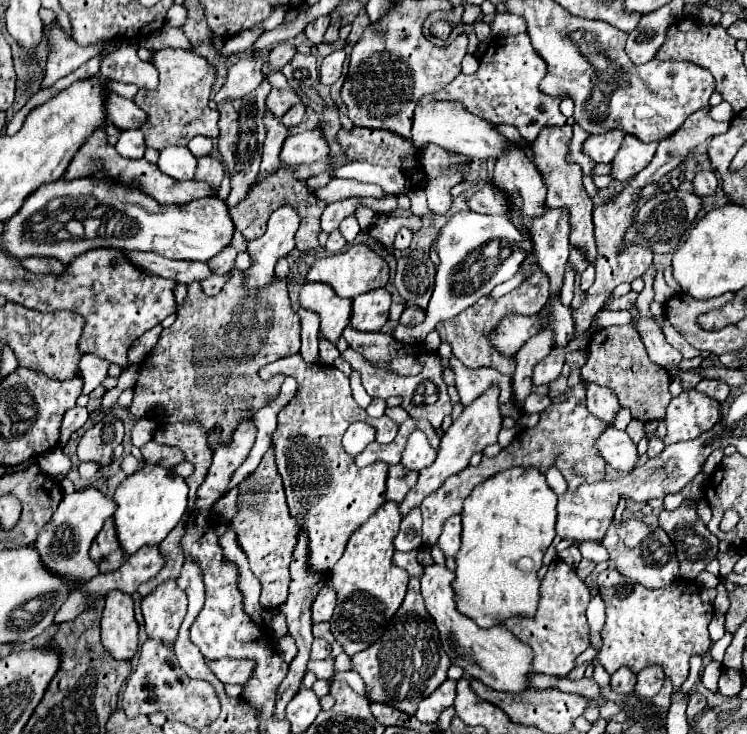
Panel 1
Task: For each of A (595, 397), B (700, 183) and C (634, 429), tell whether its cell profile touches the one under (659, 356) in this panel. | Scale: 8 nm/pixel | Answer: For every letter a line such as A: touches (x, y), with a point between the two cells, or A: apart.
A: apart
B: apart
C: apart

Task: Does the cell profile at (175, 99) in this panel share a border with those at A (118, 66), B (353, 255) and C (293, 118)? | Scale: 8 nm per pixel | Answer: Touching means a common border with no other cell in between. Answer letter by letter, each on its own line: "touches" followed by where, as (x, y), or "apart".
A: touches (158, 78)
B: apart
C: apart

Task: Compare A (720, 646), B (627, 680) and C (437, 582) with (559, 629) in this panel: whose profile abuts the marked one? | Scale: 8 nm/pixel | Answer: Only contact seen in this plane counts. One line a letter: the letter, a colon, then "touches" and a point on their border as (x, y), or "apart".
A: apart
B: apart
C: touches (523, 642)

